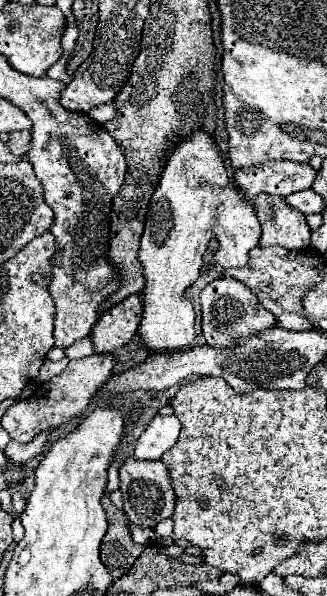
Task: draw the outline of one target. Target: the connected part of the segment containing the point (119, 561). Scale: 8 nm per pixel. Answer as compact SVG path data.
M103 496L101 504L107 512L107 524L109 524L109 530L101 542L101 562L107 566L111 576L117 580L125 572L131 570L133 562L143 552L143 546L139 546L131 540L131 532L127 528L127 518L121 510L117 510L113 506L109 496Z

